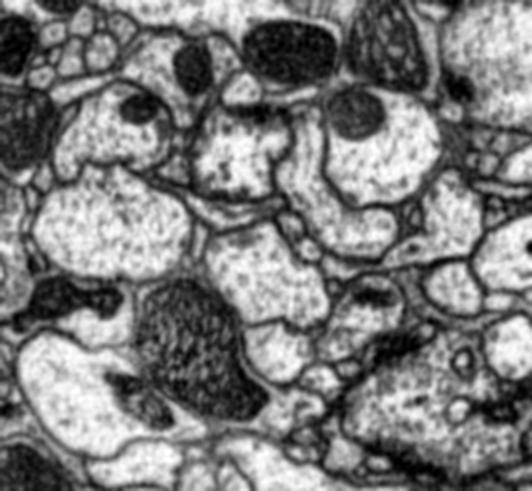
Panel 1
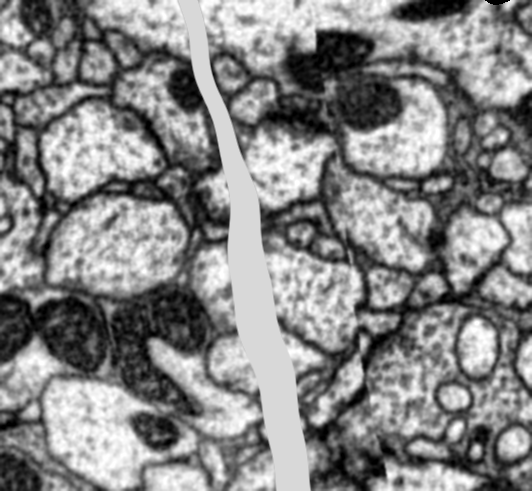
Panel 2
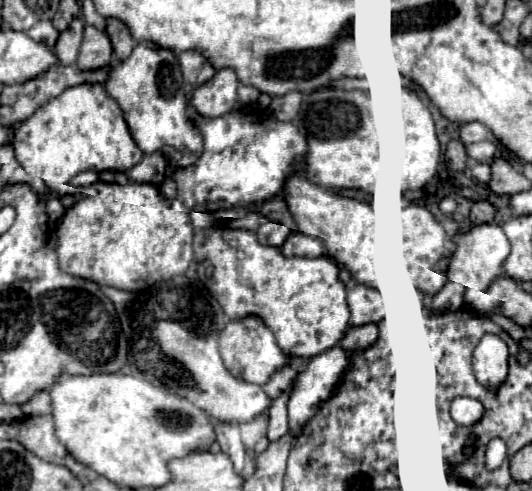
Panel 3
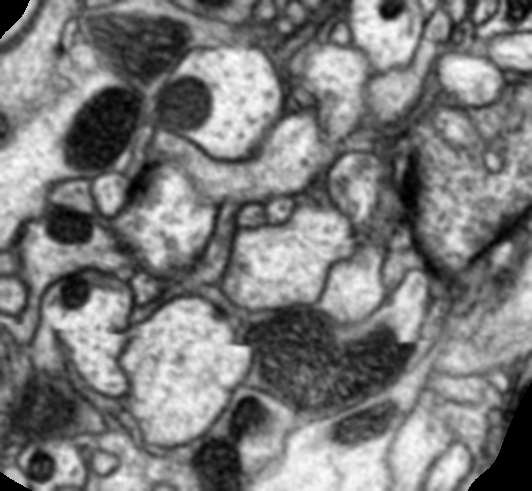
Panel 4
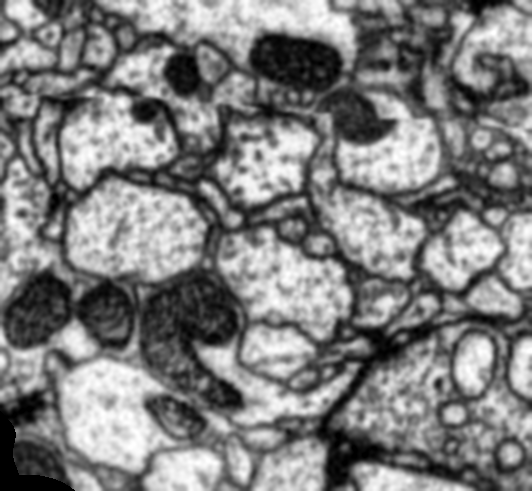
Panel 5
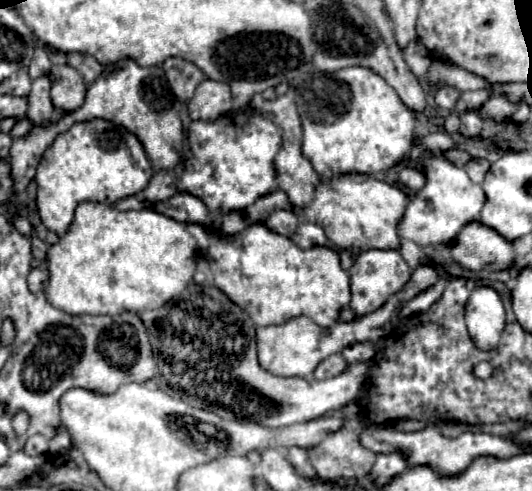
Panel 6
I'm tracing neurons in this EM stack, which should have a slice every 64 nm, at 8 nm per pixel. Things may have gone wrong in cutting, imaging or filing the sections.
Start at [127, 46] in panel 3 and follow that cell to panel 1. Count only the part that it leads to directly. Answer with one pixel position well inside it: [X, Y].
[122, 28]

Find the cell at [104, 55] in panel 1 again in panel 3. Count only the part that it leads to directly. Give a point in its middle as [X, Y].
[96, 52]

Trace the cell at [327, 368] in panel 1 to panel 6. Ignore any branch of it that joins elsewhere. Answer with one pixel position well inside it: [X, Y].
[334, 365]

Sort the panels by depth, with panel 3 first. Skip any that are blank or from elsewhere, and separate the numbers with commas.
3, 2, 5, 6, 4, 1

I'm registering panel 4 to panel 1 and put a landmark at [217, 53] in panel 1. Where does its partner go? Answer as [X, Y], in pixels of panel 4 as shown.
[64, 196]

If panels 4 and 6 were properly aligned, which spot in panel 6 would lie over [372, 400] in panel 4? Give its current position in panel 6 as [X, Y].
[214, 420]

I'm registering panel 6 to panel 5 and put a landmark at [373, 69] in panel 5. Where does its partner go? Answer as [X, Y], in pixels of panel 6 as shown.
[342, 49]

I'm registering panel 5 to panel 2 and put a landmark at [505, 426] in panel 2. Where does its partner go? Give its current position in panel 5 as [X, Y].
[498, 442]

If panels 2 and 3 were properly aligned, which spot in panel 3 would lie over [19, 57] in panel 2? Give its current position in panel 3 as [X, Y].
[20, 39]

